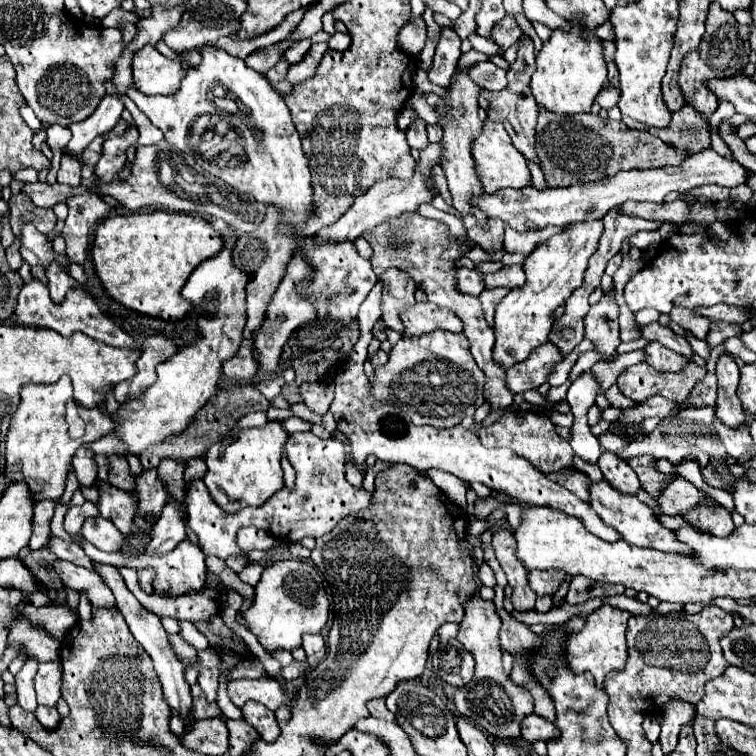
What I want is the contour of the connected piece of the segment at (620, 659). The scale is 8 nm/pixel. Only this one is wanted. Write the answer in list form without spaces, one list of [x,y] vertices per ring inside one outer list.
[[[602,604],[598,610],[588,614],[584,628],[580,632],[574,632],[572,636],[566,636],[564,640],[564,658],[568,662],[568,668],[574,674],[590,672],[596,680],[596,686],[602,688],[604,676],[608,672],[620,672],[626,664],[628,650],[626,650],[624,632],[626,632],[628,618],[630,618],[630,612],[610,606],[610,604]]]

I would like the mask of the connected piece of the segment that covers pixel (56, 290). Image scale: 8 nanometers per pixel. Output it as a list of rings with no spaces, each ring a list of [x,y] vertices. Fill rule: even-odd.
[[[50,264],[50,268],[46,268],[46,276],[48,276],[48,290],[50,290],[50,298],[58,304],[64,300],[66,292],[74,286],[78,286],[78,282],[74,278],[70,278],[70,274],[66,274],[58,264]]]

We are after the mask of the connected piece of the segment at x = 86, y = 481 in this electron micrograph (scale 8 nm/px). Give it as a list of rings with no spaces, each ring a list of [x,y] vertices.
[[[78,448],[72,460],[74,466],[74,474],[80,480],[82,486],[94,486],[96,484],[96,474],[98,474],[98,464],[96,464],[96,454],[86,450],[86,448]]]

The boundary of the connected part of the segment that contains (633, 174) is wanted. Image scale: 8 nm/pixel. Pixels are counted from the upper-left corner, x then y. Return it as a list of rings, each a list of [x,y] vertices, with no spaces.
[[[712,148],[702,150],[694,156],[690,156],[680,168],[654,168],[654,170],[626,170],[618,172],[614,176],[586,182],[586,184],[574,184],[568,188],[548,188],[548,190],[536,190],[522,188],[522,190],[504,190],[496,192],[496,196],[484,196],[480,200],[480,208],[488,212],[492,218],[500,218],[502,222],[510,224],[518,232],[524,232],[524,220],[532,220],[538,228],[544,228],[548,224],[564,226],[564,224],[576,224],[576,222],[594,222],[602,220],[608,210],[616,208],[624,200],[650,200],[650,202],[662,202],[664,196],[672,190],[676,192],[688,192],[692,188],[704,186],[704,184],[718,184],[718,186],[740,186],[746,184],[750,178],[750,170],[744,168],[736,160],[728,160],[714,152]]]

